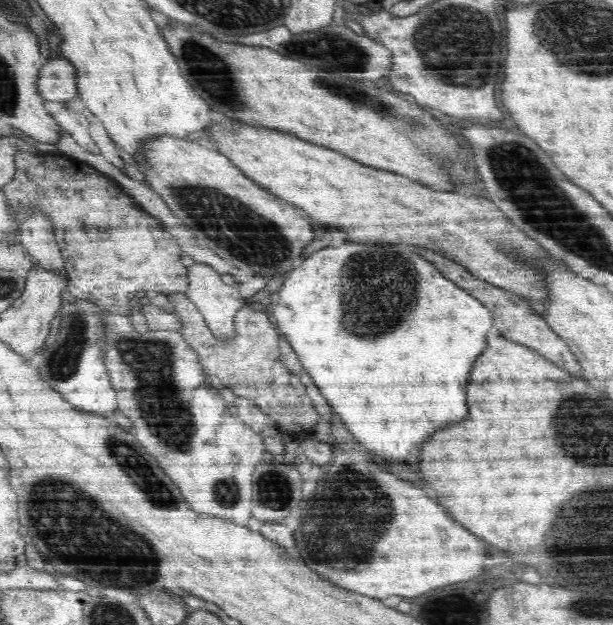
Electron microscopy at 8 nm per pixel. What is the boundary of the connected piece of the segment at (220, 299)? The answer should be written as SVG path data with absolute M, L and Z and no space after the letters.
M192 263L188 268L188 274L190 286L185 293L186 297L200 311L216 339L232 338L234 336L234 318L238 314L238 310L242 310L242 306L245 305L245 300L241 298L237 288L226 285L220 279L221 274L206 263Z

